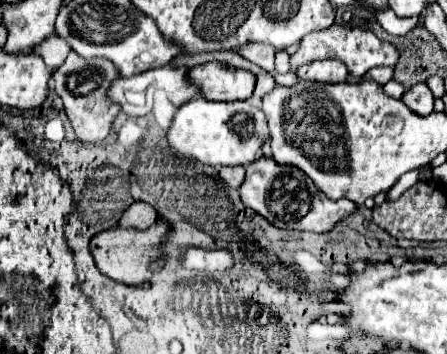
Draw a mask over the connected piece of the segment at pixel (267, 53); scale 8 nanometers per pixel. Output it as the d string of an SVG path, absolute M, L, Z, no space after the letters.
M244 45L236 53L246 57L248 61L260 65L270 75L276 75L276 69L274 69L274 53L276 53L276 49L274 47L270 47L270 45Z

